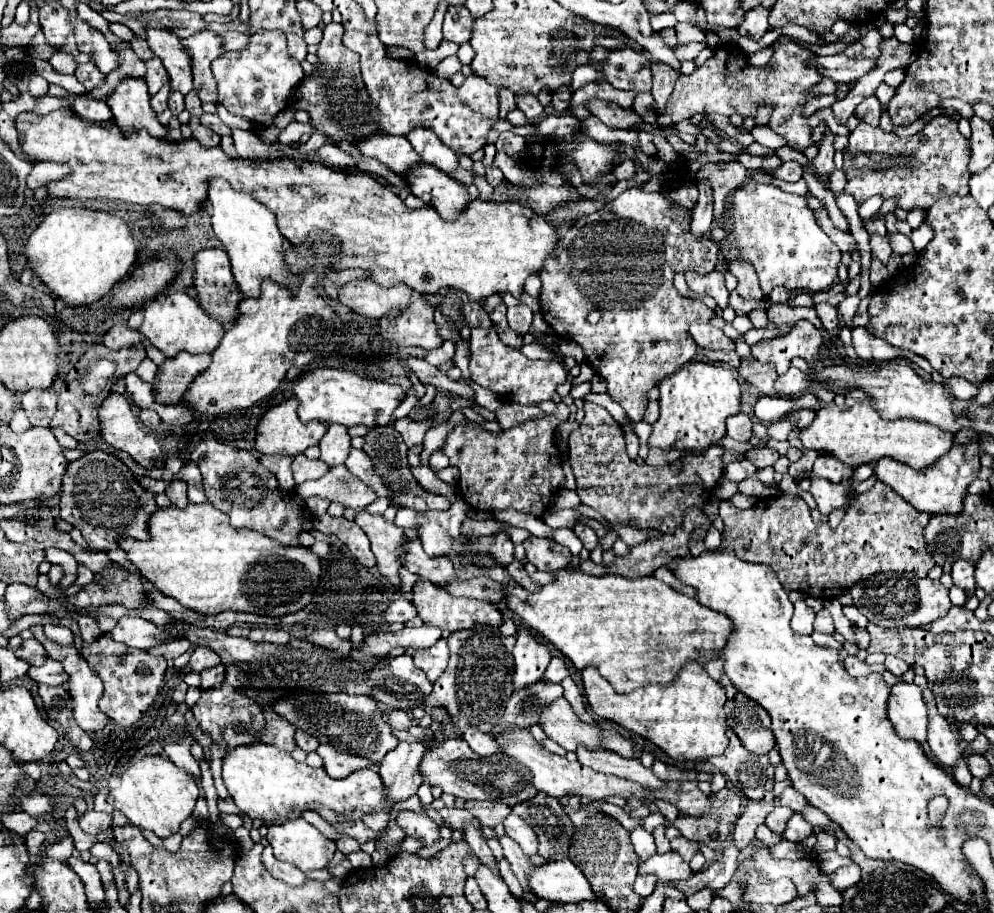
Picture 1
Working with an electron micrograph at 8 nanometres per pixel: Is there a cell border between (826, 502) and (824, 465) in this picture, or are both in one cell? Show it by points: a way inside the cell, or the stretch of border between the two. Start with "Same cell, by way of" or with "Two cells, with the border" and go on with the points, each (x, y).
Two cells, with the border (812, 475), (814, 475), (814, 477), (826, 478), (827, 480), (834, 482), (835, 484), (844, 483), (844, 481), (852, 479)

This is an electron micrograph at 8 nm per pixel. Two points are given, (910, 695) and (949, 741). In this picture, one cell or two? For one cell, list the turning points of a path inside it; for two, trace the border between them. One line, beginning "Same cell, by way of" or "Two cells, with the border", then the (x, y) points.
Two cells, with the border (922, 691), (924, 699), (928, 704), (929, 721), (927, 742)

